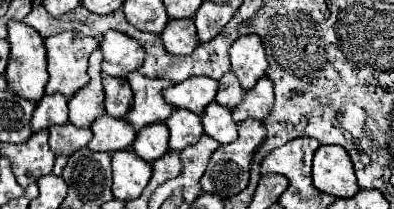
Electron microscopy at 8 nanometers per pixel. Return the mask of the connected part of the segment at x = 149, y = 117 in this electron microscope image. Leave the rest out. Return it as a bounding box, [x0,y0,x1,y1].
[124,71,174,131]

